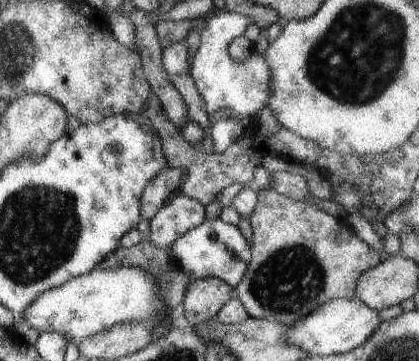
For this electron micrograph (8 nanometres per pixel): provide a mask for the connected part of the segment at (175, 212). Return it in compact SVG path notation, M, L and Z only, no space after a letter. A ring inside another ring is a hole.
M181 193L176 194L168 198L149 221L150 232L145 238L155 248L170 247L182 234L200 225L204 220L204 205Z

